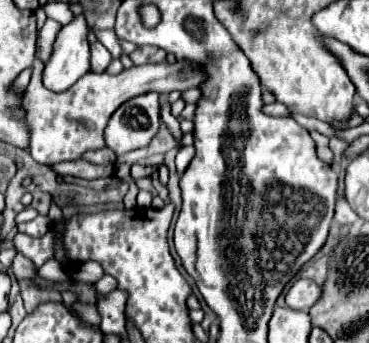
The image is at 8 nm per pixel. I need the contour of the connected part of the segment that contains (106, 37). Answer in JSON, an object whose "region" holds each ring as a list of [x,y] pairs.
{"region":[[[89,27],[89,33],[95,33],[97,41],[103,43],[111,51],[113,59],[121,57],[121,43],[119,43],[119,37],[115,35],[113,29],[95,29],[95,27]]]}

